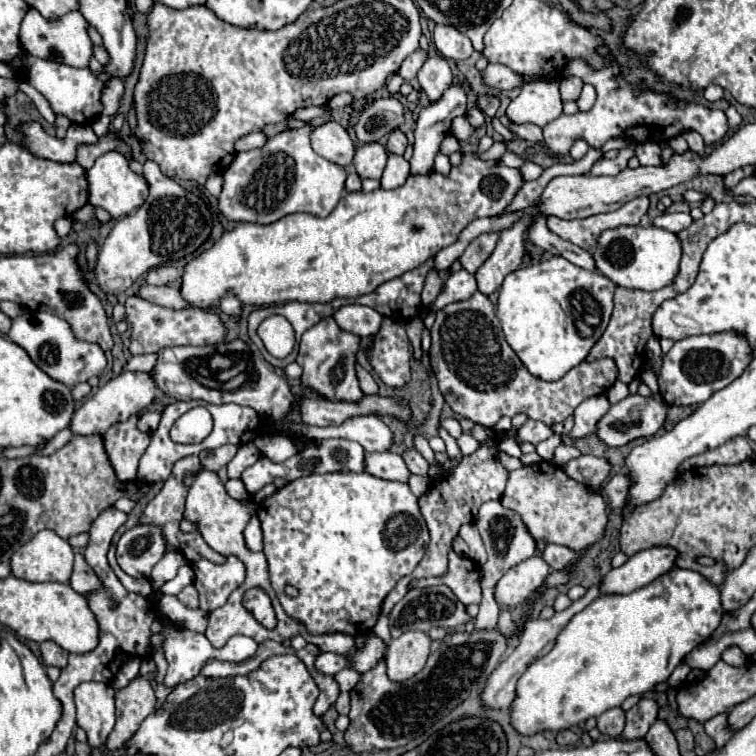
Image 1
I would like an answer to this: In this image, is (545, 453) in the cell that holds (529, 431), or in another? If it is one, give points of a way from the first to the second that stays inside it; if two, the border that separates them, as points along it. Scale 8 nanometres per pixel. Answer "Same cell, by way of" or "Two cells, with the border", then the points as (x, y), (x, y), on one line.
Two cells, with the border (536, 445), (538, 443), (541, 443), (542, 441), (545, 441), (546, 439), (549, 439), (550, 437), (552, 437), (552, 435), (555, 434)

